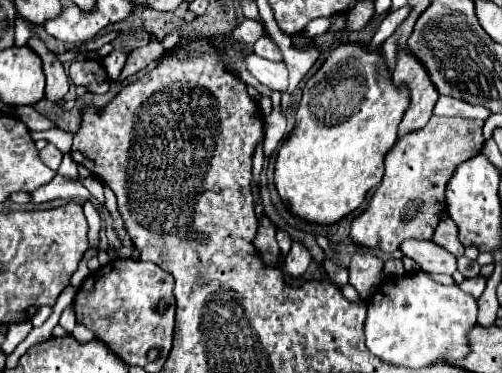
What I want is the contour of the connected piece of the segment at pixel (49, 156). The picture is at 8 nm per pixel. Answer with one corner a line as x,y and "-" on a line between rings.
47,143
47,147
41,151
41,159
43,159
43,163
47,165
47,167
51,167
51,169
59,169
59,165
61,165
61,151
53,145
53,143

